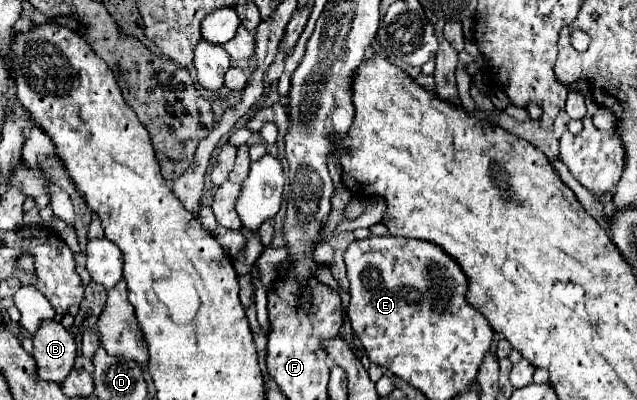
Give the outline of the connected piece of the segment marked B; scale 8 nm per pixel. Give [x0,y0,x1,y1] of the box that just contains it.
[34,320,76,384]

